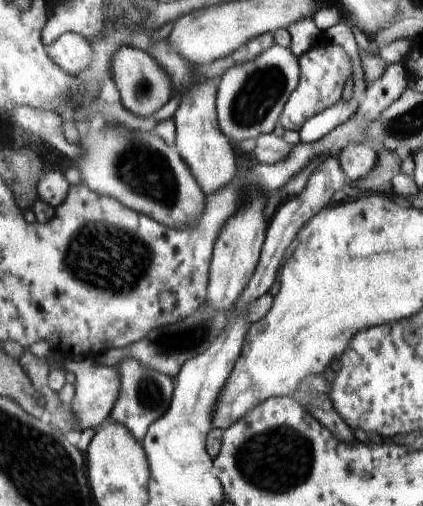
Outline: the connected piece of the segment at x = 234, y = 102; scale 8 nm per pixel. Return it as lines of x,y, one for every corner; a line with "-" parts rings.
273,44
249,63
230,67
218,79
217,115
222,131
236,148
245,139
273,133
287,99
299,81
298,57
289,48

